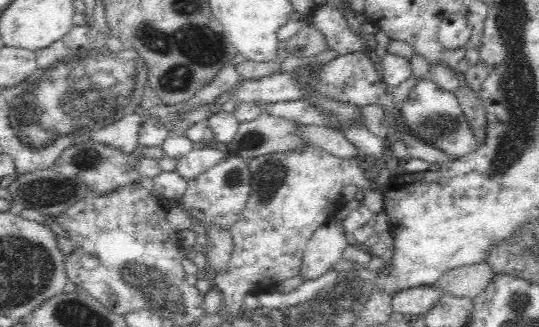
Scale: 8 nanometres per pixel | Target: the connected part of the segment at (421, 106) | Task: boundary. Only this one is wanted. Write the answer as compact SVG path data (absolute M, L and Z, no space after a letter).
M422 79L410 91L409 99L401 107L405 120L411 124L413 132L433 142L442 150L457 157L471 156L477 149L476 139L461 104L456 95L439 87L433 79Z

